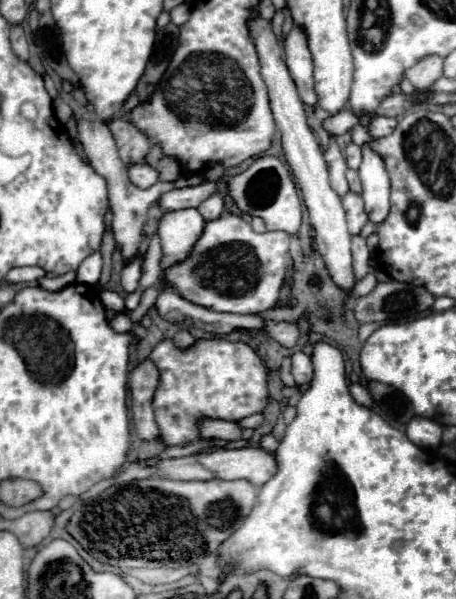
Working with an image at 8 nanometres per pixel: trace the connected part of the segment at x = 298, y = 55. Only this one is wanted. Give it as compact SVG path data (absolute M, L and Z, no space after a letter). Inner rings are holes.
M292 28L292 32L284 42L284 52L286 52L286 66L290 70L292 80L298 86L302 102L308 106L314 106L316 92L314 92L314 80L312 80L312 58L306 46L306 34L302 34L302 30L298 28Z

